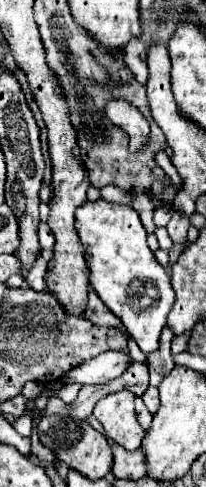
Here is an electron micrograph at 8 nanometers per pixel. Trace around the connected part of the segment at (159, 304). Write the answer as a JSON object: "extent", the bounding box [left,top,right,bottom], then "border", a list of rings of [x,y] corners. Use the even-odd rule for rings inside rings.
{"extent":[76,199,174,353],"border":[[[104,199],[86,201],[76,209],[76,231],[84,245],[90,285],[104,305],[122,321],[138,347],[144,353],[154,353],[160,347],[160,333],[166,325],[166,315],[174,305],[174,289],[166,269],[156,261],[146,243],[146,231],[136,209]]]}

